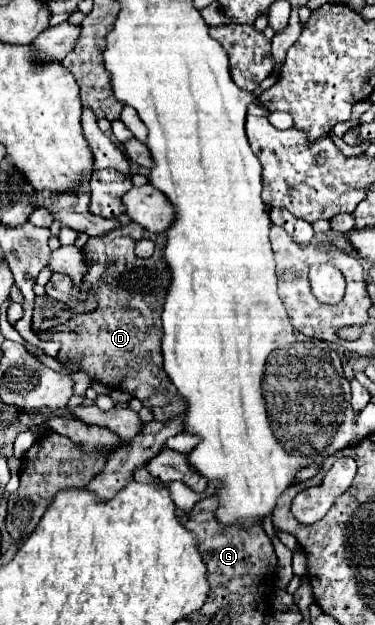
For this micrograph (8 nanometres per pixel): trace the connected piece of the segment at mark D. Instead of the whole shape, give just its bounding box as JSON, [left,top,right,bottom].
[46,228,184,422]

